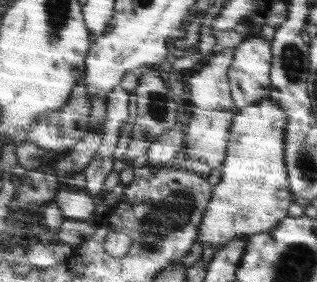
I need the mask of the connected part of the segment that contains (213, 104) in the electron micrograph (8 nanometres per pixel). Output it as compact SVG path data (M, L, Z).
M235 47L213 53L194 71L187 73L188 92L185 100L192 107L204 110L233 108L228 69L234 58Z

